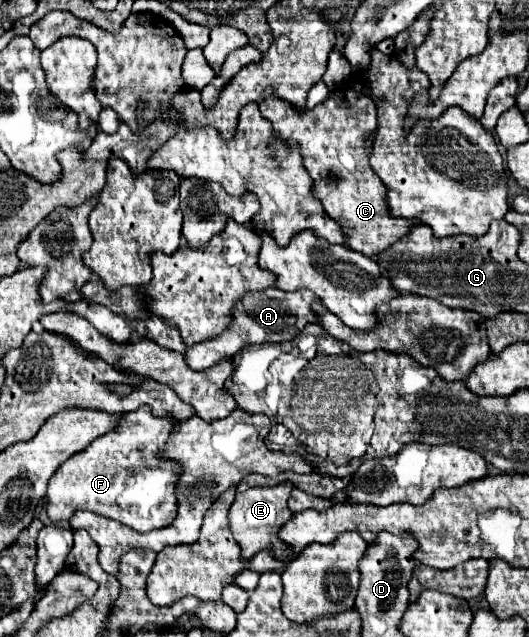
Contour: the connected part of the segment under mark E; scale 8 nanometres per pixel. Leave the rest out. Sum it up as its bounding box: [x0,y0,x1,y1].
[228,482,294,564]

